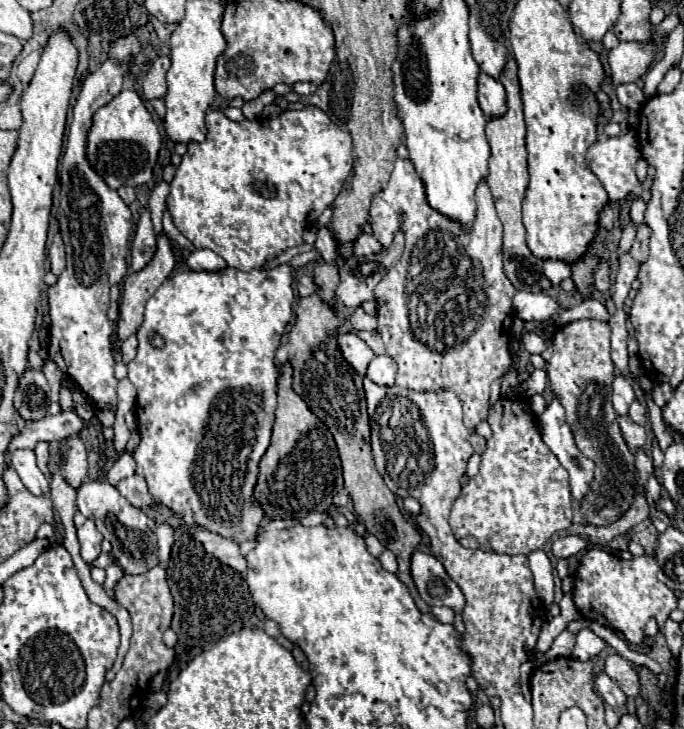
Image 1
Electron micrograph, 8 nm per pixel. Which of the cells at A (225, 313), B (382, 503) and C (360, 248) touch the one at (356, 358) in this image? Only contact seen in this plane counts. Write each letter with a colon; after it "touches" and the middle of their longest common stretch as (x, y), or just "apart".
A: apart
B: touches (345, 360)
C: apart

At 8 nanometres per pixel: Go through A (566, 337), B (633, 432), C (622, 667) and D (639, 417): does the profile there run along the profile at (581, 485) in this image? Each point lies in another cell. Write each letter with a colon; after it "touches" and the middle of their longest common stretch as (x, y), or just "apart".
A: touches (577, 446)
B: apart
C: apart
D: apart

